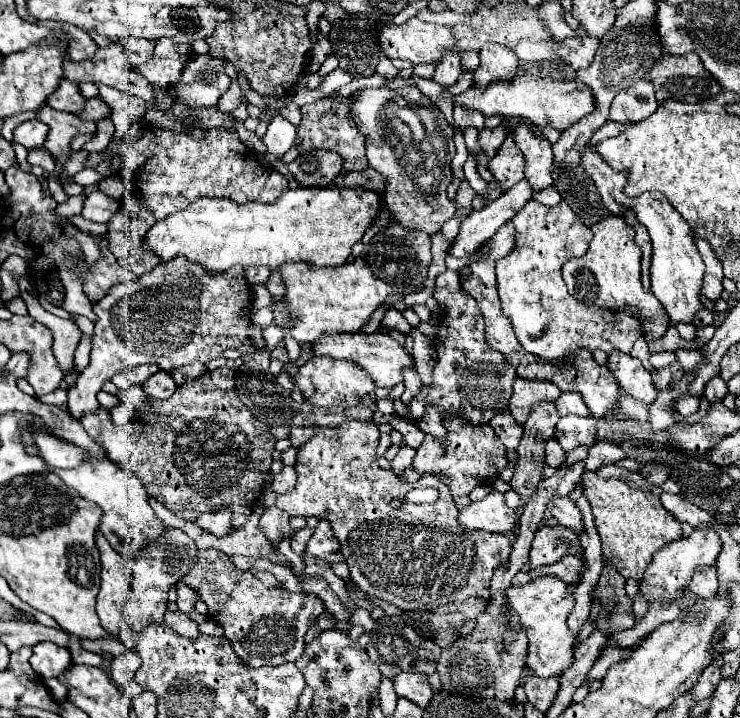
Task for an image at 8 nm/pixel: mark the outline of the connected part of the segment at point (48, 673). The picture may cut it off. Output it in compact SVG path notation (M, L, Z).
M37 643L33 647L33 655L29 663L37 675L41 675L43 679L49 679L69 669L71 653L65 647L59 647L55 643Z

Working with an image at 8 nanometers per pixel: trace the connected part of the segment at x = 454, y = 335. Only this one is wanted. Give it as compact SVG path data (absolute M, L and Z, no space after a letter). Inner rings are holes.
M447 269L435 281L433 297L443 307L443 319L435 337L437 365L431 373L431 385L423 385L425 403L439 409L443 417L461 415L471 423L487 423L497 411L507 407L509 395L513 393L515 367L485 341L483 315L471 295L459 285L459 273Z

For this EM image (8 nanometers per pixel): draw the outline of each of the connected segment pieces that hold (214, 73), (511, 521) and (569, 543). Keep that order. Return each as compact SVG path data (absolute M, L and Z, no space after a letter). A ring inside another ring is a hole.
M195 55L183 69L181 81L169 89L175 101L189 107L215 107L219 97L229 89L231 79L223 73L221 59Z
M491 491L477 503L471 503L459 513L459 523L465 529L483 529L491 533L507 533L519 527L521 517L507 507L503 493Z
M543 525L541 531L537 531L533 545L531 545L531 567L543 567L553 565L561 561L565 555L577 555L581 553L581 541L579 535L569 531L563 525L547 527Z

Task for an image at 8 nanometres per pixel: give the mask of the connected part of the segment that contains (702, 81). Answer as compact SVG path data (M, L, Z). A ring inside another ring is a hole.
M685 53L681 57L667 55L653 65L653 69L649 71L649 77L655 83L657 103L663 103L667 99L675 99L675 101L681 101L681 103L701 103L701 101L715 97L723 91L721 83L717 83L717 79L709 71L705 71L697 53Z

